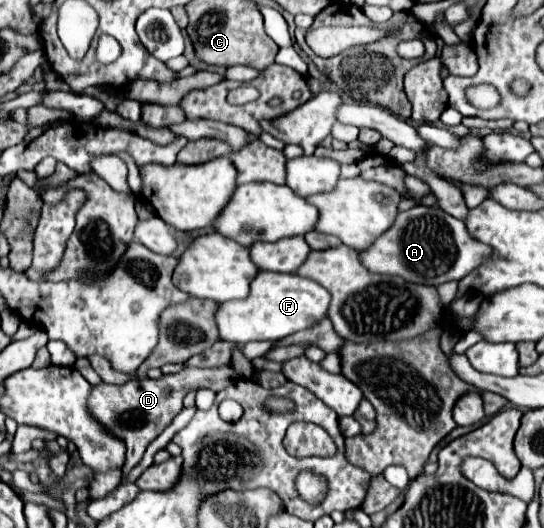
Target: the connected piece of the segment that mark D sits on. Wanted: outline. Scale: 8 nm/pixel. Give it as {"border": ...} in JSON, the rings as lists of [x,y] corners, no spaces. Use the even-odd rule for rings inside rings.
{"border":[[[229,364],[223,368],[185,368],[177,374],[167,374],[159,380],[151,380],[151,378],[129,380],[121,386],[101,382],[99,386],[93,388],[89,396],[89,410],[103,426],[107,426],[107,430],[111,430],[115,436],[125,440],[127,458],[125,458],[123,474],[127,476],[141,462],[143,452],[149,446],[149,442],[153,442],[171,424],[171,420],[181,412],[181,402],[189,390],[211,388],[219,392],[225,386],[229,386],[229,380],[237,380],[237,378],[239,374]]]}

